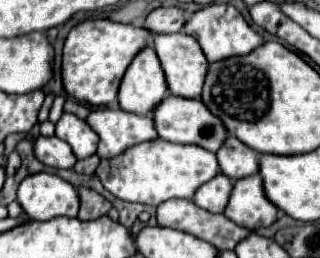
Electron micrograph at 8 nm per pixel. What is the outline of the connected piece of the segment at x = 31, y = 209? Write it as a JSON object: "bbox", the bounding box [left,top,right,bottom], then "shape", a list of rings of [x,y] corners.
{"bbox":[18,174,78,220],"shape":[[[32,174],[18,188],[18,202],[32,220],[52,220],[58,216],[78,216],[78,190],[54,174]]]}

